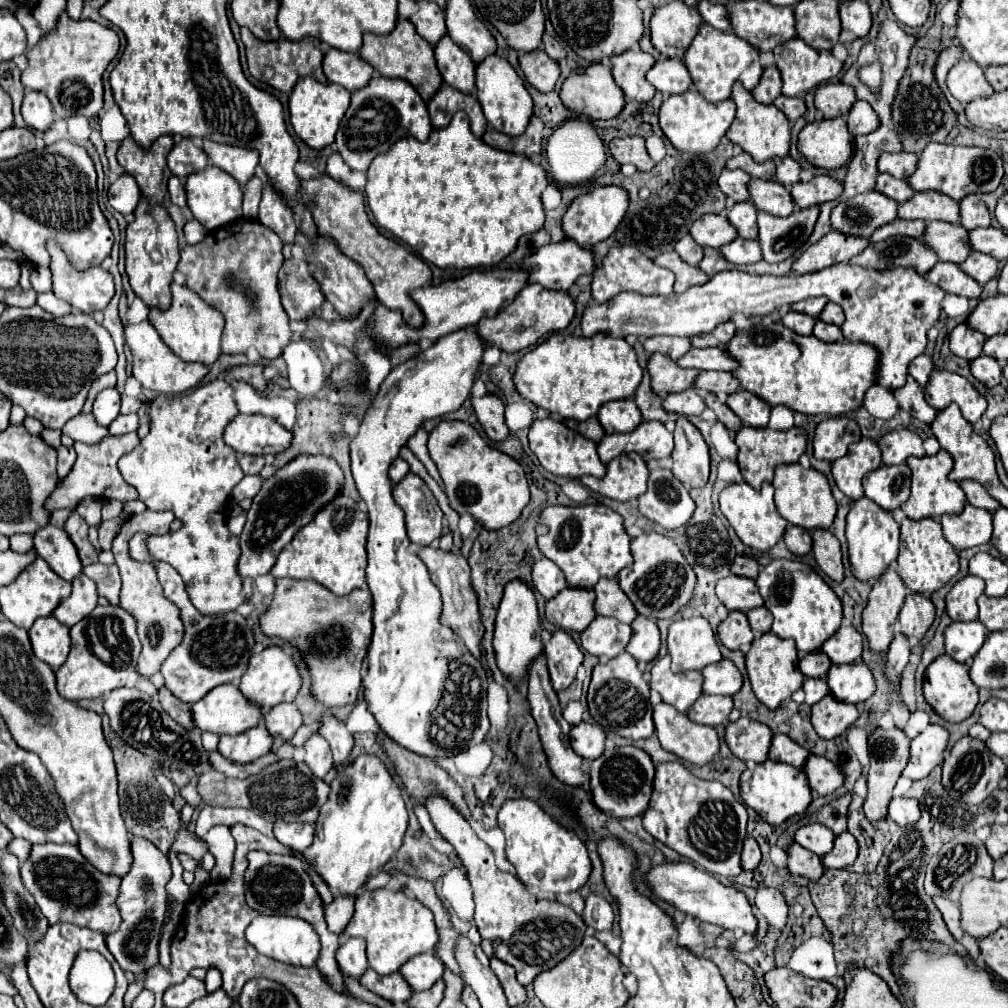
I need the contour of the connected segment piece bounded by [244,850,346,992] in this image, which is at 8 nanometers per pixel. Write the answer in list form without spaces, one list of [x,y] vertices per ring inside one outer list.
[[[264,850],[248,852],[248,868],[244,872],[244,888],[246,888],[248,904],[258,914],[288,914],[288,916],[308,920],[314,926],[314,930],[320,938],[320,944],[322,944],[316,966],[320,968],[320,972],[324,972],[326,980],[332,980],[332,984],[336,984],[336,988],[340,988],[340,992],[346,992],[342,974],[340,974],[336,958],[334,958],[336,948],[340,946],[340,936],[326,928],[322,900],[320,900],[310,876],[304,870],[304,864],[298,858],[286,856],[286,854],[268,854]]]

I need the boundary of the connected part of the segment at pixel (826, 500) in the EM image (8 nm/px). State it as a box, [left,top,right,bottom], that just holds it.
[772,464,836,530]

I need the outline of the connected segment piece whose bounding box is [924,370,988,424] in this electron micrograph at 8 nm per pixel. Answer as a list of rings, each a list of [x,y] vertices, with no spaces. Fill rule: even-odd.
[[[934,370],[930,374],[928,384],[924,386],[924,396],[926,402],[936,410],[944,410],[950,402],[956,402],[962,410],[962,416],[972,424],[984,414],[988,406],[966,378],[948,370]]]

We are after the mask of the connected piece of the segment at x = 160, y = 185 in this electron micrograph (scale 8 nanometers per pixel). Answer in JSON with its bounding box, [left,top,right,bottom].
[118,136,172,204]

